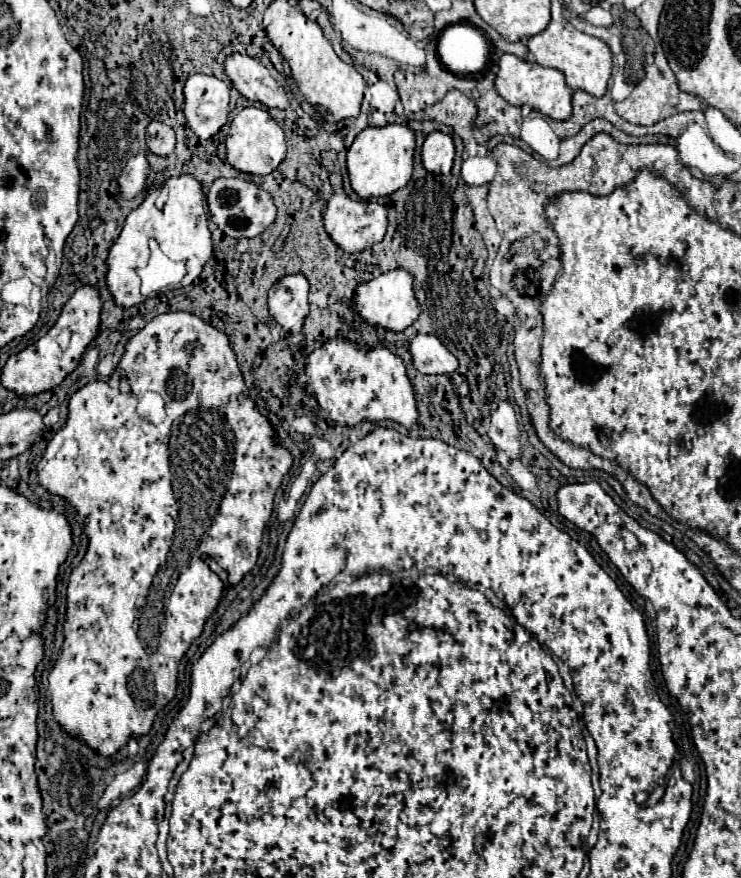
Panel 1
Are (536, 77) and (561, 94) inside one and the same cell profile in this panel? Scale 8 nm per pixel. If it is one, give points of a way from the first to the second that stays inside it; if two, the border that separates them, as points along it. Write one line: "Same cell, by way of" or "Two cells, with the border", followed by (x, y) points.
Same cell, by way of (542, 91)

